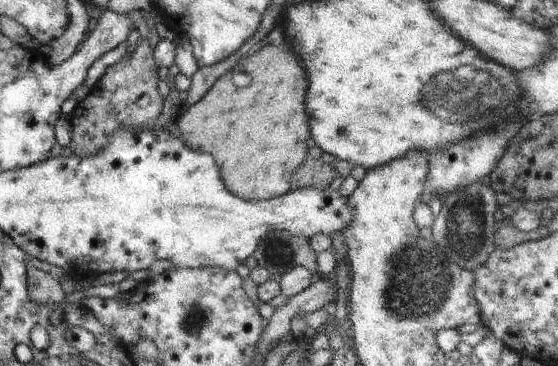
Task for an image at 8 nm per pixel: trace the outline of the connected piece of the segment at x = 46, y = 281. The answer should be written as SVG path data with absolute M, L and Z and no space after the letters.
M32 265L27 266L27 287L31 300L41 305L64 304L64 294L60 282L56 276L37 270Z

